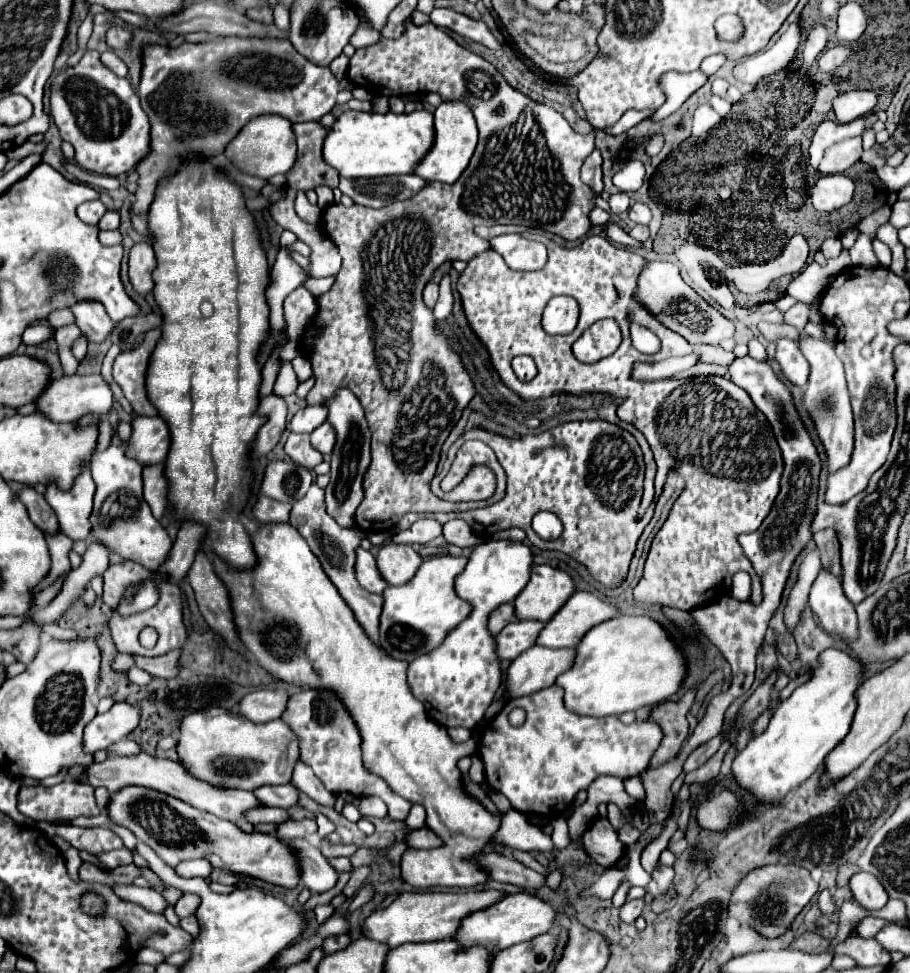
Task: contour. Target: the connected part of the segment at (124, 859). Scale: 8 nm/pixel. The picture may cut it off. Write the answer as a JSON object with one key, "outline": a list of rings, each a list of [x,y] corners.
{"outline":[[[126,848],[112,850],[112,852],[106,852],[106,854],[98,854],[98,858],[100,858],[108,868],[116,868],[116,866],[132,864],[132,852],[126,850]]]}

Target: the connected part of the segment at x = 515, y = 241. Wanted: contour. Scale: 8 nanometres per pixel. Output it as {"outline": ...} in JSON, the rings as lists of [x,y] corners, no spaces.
{"outline":[[[520,234],[496,236],[490,240],[490,244],[502,254],[512,270],[540,270],[548,260],[546,246],[542,242],[526,240]]]}

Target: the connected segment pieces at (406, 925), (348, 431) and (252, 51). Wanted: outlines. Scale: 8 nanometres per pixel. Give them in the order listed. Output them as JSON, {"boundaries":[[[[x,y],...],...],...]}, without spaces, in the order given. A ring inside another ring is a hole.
{"boundaries":[[[[480,890],[480,892],[458,892],[458,894],[442,894],[442,892],[402,892],[388,908],[378,908],[364,922],[364,936],[376,942],[388,944],[390,948],[402,946],[406,942],[434,942],[452,938],[460,922],[488,906],[496,904],[506,896],[504,890]]],[[[342,388],[338,390],[338,394],[326,402],[326,406],[330,408],[328,414],[328,422],[334,424],[334,430],[338,434],[334,452],[332,452],[332,476],[330,476],[330,484],[326,488],[326,508],[328,514],[342,526],[342,528],[350,528],[354,526],[354,512],[360,506],[360,502],[364,500],[364,490],[362,490],[362,482],[364,482],[364,474],[370,466],[370,430],[364,418],[364,410],[358,402],[358,398]]],[[[218,36],[200,44],[184,42],[174,50],[166,46],[148,46],[142,58],[142,80],[138,96],[142,100],[144,112],[150,118],[152,144],[150,154],[136,168],[140,180],[136,190],[136,204],[132,210],[136,214],[146,212],[154,200],[154,192],[160,180],[178,172],[186,158],[214,160],[220,156],[228,142],[244,128],[250,118],[262,114],[278,114],[290,122],[318,122],[336,106],[338,92],[352,88],[354,84],[348,80],[338,80],[328,66],[322,68],[318,64],[310,64],[310,60],[306,60],[302,54],[294,52],[294,46],[288,40]]]]}

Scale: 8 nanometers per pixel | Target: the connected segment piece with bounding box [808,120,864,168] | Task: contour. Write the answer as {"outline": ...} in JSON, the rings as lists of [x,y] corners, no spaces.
{"outline":[[[830,120],[822,122],[812,138],[812,146],[808,148],[810,166],[816,168],[816,164],[824,156],[826,146],[830,146],[832,142],[840,142],[844,138],[850,138],[850,136],[858,136],[858,134],[862,134],[862,130],[864,130],[864,120],[854,120],[848,124],[830,122]]]}

